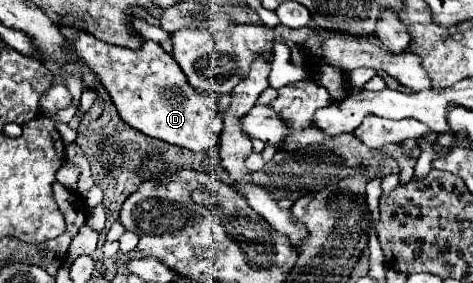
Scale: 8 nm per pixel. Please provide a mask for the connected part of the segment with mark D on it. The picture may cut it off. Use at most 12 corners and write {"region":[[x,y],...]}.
{"region":[[85,32],[69,50],[131,128],[191,152],[217,144],[219,100],[157,42]]}

